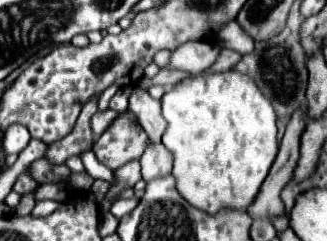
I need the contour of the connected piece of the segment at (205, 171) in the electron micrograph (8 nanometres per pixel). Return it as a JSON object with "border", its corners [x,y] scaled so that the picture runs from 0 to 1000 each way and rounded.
{"border":[[[722,290],[569,324],[495,398],[495,473],[514,506],[495,589],[532,639],[526,730],[538,739],[538,780],[563,830],[642,896],[685,863],[752,871],[783,822],[795,763],[820,730],[820,705],[850,639],[844,473],[777,340]]]}

